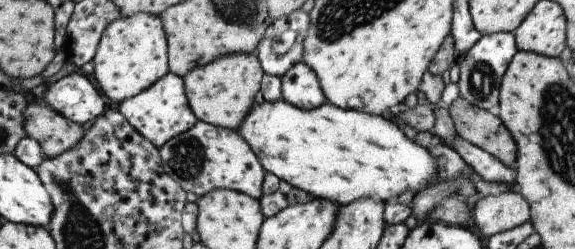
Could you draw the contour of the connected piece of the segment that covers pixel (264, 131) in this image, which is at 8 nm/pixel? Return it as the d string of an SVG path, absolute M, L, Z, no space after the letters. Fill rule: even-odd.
M282 98L273 100L272 102L262 99L262 102L259 104L254 103L250 107L250 110L247 110L244 118L239 122L236 132L244 139L244 142L248 144L250 150L257 156L258 162L262 165L262 168L266 173L274 174L279 180L284 180L284 182L287 182L290 186L303 190L312 197L331 201L337 205L348 204L349 202L362 197L370 197L371 199L384 204L388 198L391 196L397 197L398 194L407 188L416 194L418 190L422 190L422 188L429 186L430 179L435 177L435 174L437 173L433 158L428 154L428 151L424 150L421 145L415 143L413 140L408 140L401 128L398 128L392 121L384 119L380 115L374 116L352 109L341 109L326 101L313 109L304 110L287 103Z

